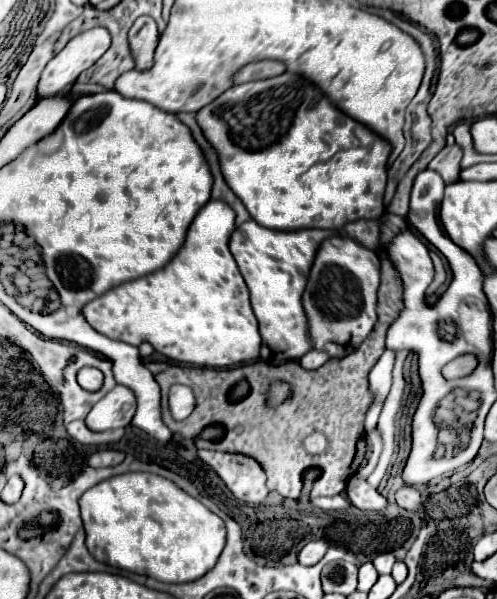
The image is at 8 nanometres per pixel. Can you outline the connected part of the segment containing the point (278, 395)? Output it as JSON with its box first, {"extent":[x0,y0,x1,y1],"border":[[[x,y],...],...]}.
{"extent":[270,382,290,404],"border":[[[274,382],[270,386],[270,404],[280,404],[282,400],[288,398],[288,392],[290,392],[290,386],[284,384],[284,382]]]}

